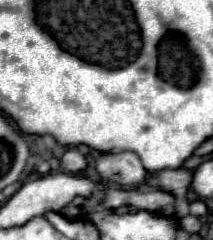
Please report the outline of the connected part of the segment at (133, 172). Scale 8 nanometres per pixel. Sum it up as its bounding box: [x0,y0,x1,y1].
[96,151,146,185]

